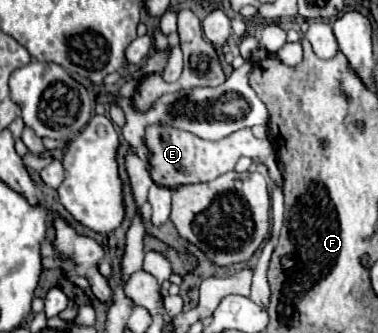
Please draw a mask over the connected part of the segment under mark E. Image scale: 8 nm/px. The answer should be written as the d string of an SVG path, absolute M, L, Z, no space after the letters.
M148 125L146 127L146 147L150 151L148 157L148 167L150 167L150 177L156 185L168 187L168 189L178 189L182 185L192 185L192 183L206 183L216 179L218 175L224 175L234 169L236 161L246 155L246 157L260 157L262 161L270 155L268 141L252 137L250 129L240 129L234 131L232 135L220 139L220 141L206 141L200 139L188 131L174 129L168 125Z

